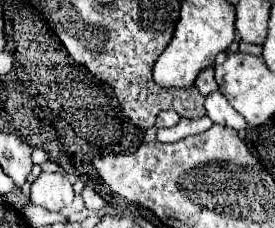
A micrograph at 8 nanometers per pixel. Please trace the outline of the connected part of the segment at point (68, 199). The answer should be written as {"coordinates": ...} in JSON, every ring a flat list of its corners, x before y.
{"coordinates":[[41,172,33,184,31,184,31,204,43,206,51,212,59,212,63,206,69,206,73,202,73,188,71,182,55,172]]}

